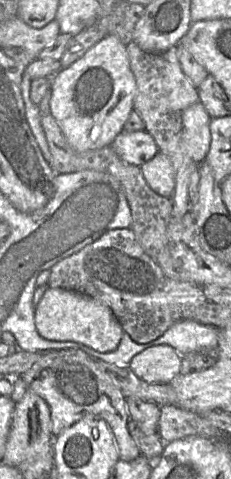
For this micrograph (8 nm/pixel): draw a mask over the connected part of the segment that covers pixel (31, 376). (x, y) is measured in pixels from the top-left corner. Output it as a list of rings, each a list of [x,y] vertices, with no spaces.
[[[53,349],[47,352],[29,370],[21,375],[27,389],[42,397],[50,408],[52,435],[57,437],[65,429],[82,419],[104,419],[109,425],[119,458],[131,461],[141,451],[128,430],[130,419],[126,397],[111,378],[95,362],[94,358],[80,349]]]

